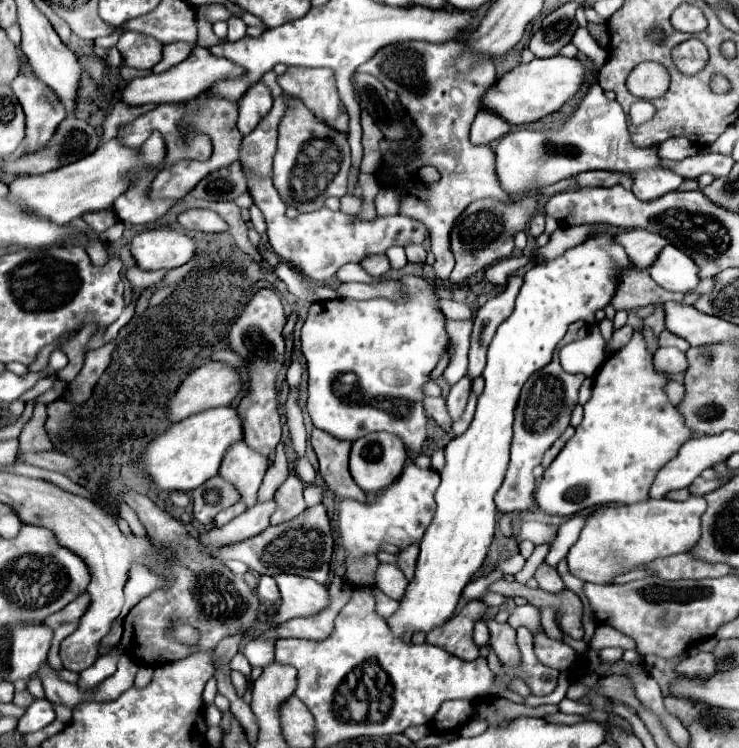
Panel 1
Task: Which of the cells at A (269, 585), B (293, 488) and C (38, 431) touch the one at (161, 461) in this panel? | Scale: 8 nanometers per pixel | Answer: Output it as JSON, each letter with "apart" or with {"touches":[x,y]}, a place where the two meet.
{"A":"apart","B":"apart","C":"apart"}

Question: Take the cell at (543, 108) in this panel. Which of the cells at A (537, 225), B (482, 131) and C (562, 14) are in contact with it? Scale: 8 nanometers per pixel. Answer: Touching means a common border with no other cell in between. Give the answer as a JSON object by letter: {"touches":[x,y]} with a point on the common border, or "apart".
{"A":"apart","B":{"touches":[498,115]},"C":{"touches":[547,57]}}

